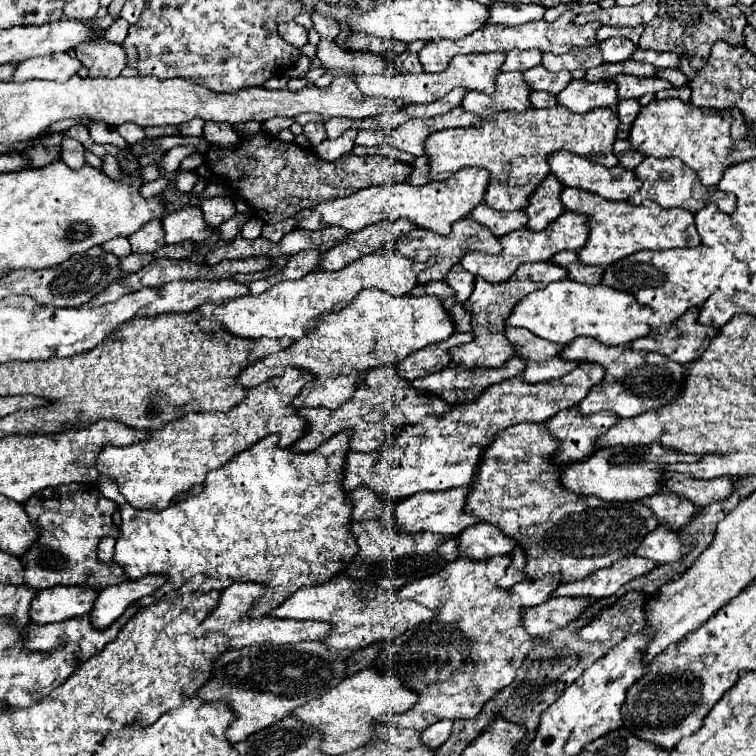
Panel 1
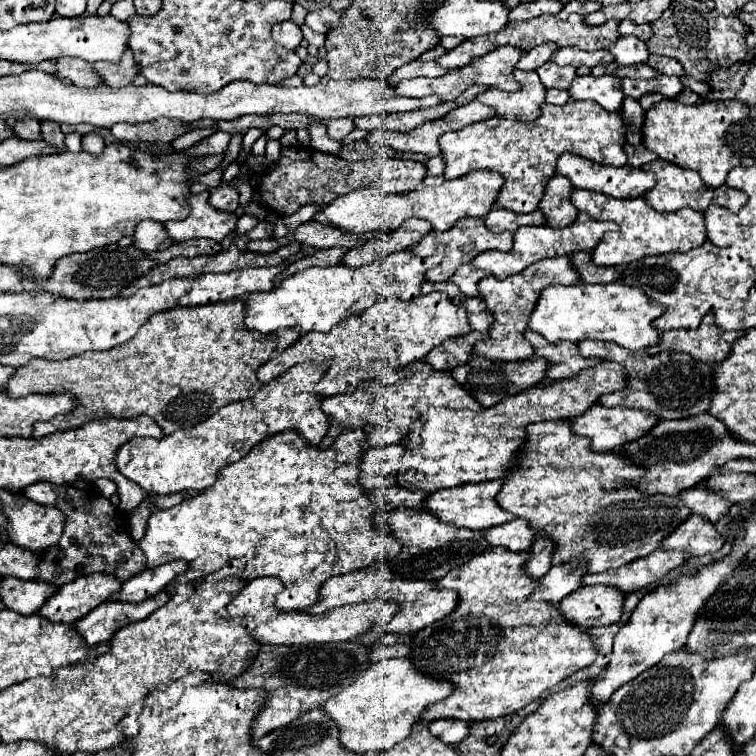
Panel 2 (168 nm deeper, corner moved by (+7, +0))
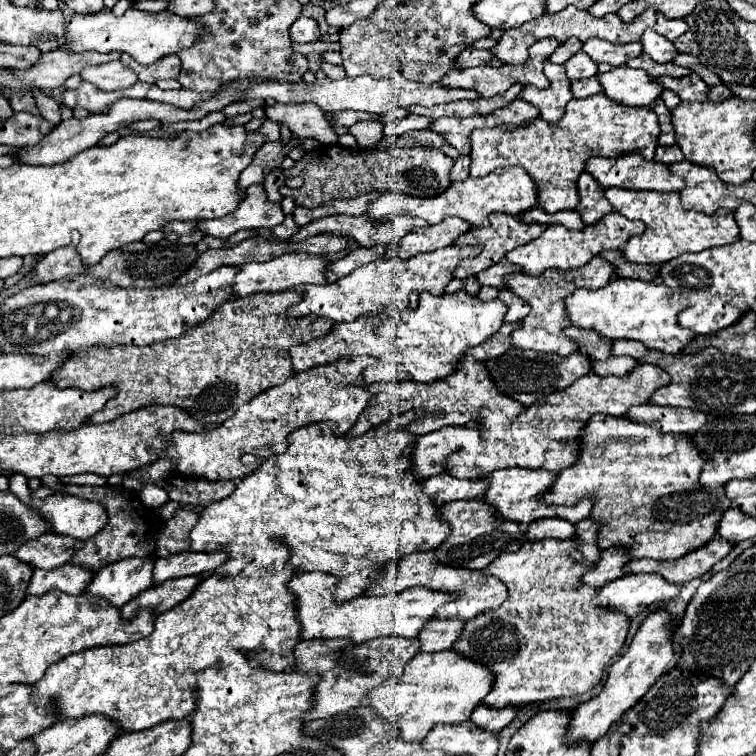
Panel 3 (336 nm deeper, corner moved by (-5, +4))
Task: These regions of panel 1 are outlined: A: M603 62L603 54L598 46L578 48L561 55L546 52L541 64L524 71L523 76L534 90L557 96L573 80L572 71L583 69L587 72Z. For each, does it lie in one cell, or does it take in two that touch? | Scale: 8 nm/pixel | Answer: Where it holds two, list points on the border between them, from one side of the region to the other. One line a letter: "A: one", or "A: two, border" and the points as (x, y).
A: two, border (540, 64), (549, 70), (568, 70), (570, 72)

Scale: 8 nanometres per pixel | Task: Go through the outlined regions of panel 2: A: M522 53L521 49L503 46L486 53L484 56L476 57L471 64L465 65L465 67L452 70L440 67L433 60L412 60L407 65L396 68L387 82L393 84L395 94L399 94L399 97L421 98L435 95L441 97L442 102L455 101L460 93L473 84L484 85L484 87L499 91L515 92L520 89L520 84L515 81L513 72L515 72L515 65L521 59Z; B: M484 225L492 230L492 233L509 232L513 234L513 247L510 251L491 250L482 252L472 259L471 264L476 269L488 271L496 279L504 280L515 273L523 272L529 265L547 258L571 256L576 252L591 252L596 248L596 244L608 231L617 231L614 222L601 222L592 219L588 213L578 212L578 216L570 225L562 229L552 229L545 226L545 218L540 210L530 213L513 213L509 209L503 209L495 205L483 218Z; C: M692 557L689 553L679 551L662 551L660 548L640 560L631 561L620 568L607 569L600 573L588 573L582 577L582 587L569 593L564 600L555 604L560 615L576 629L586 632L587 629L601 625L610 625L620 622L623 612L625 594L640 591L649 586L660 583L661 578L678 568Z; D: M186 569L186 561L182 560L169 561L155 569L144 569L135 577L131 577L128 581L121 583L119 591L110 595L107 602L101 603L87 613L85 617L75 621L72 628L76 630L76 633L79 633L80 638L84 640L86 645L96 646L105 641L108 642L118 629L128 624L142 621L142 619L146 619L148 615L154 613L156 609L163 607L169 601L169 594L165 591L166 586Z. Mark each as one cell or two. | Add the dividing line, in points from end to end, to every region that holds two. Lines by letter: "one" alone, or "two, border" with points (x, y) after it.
A: two, border (449, 70), (438, 76), (418, 76), (403, 79), (393, 84)
B: two, border (544, 226), (541, 224), (523, 225), (517, 228), (513, 234)
C: two, border (582, 586), (596, 583), (609, 584), (625, 593)
D: two, border (164, 590), (159, 590), (137, 602), (119, 599), (107, 602)

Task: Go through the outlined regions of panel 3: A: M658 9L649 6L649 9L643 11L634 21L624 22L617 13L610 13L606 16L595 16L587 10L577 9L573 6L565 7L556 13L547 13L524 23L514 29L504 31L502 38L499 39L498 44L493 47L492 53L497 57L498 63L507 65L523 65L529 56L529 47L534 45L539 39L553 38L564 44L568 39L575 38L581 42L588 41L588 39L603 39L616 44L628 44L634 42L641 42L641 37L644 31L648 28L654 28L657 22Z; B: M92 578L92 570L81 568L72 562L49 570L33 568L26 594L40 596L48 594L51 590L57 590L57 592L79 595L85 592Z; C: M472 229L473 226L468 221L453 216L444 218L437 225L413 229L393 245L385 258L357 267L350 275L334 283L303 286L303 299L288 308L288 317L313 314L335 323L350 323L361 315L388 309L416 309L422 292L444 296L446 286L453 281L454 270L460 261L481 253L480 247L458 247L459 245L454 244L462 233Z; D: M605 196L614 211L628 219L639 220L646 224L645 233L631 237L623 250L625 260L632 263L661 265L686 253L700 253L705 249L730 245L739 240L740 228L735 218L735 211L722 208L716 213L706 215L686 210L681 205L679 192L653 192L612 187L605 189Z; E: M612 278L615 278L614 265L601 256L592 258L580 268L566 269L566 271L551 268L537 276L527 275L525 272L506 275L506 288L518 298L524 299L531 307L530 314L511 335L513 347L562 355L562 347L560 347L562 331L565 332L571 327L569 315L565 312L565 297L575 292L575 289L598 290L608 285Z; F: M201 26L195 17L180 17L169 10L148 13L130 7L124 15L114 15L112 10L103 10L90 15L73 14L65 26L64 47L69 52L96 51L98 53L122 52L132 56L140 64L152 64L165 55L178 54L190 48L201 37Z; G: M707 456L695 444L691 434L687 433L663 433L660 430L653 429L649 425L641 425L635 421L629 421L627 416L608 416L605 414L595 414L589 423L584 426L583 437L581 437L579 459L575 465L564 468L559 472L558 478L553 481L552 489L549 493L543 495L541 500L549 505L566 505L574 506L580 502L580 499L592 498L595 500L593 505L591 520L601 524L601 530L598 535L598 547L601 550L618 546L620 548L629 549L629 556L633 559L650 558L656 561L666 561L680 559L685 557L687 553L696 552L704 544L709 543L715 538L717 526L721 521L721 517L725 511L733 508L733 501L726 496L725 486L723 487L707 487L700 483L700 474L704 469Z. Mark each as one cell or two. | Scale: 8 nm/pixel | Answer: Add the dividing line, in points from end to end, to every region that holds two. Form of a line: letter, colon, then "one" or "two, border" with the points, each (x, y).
A: one
B: one
C: two, border (453, 244), (436, 248), (433, 251), (416, 253), (405, 259), (386, 257)
D: one
E: one
F: one
G: one

